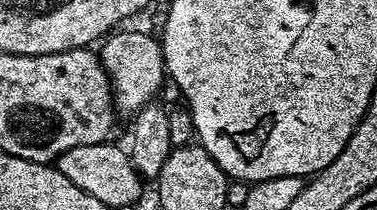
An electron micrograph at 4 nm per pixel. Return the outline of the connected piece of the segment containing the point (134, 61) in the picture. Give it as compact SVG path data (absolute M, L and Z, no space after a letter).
M119 28L114 32L106 35L102 39L101 47L98 51L99 61L103 63L103 71L106 72L111 80L111 92L113 95L113 106L116 111L119 110L126 116L133 116L139 111L146 102L152 101L156 97L155 94L163 86L163 78L165 82L165 67L163 64L163 48L158 37L150 32L142 34L139 30L123 30L127 28Z

